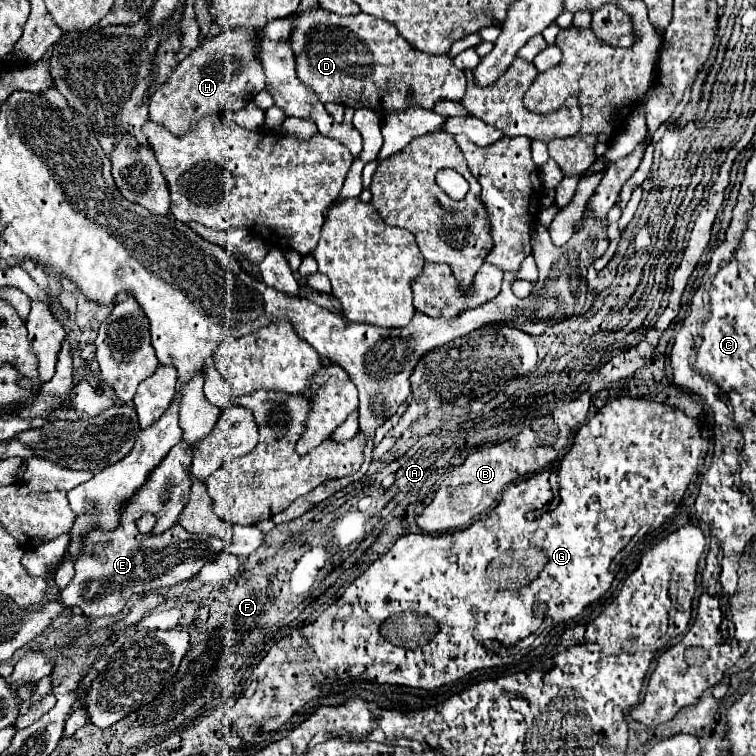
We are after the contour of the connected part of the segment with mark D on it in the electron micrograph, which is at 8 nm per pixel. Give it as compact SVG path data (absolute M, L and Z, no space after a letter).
M318 6L312 10L300 12L294 18L292 28L294 28L292 38L294 38L298 80L304 86L312 88L324 104L336 102L336 104L344 104L344 106L352 106L352 108L358 108L358 104L362 104L362 106L374 108L384 118L392 110L404 108L410 90L412 90L412 100L428 110L434 106L434 102L438 102L442 98L458 102L464 96L464 88L466 88L464 72L452 64L450 56L446 56L446 54L430 56L430 54L424 54L424 52L412 48L398 34L394 24L388 24L386 20L380 20L376 16L368 16L364 12L360 12L356 16L338 16L338 14L332 14Z

